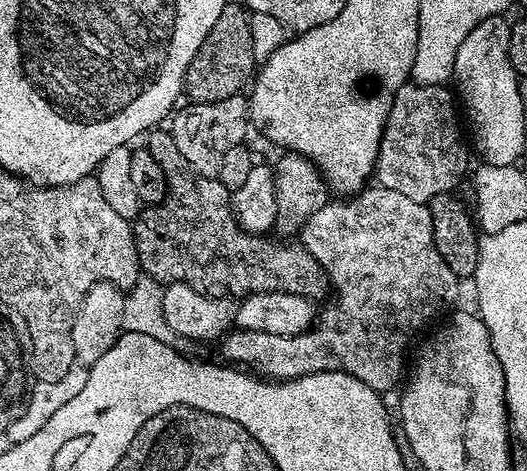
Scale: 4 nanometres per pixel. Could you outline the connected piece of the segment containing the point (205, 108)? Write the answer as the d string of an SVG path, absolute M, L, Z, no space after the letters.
M239 93L227 100L193 102L188 105L182 105L171 118L175 148L179 148L179 156L183 156L183 160L187 160L187 164L191 164L195 172L208 178L217 178L219 168L223 165L223 155L230 148L242 145L246 141L245 133L251 130L248 97L244 93Z

